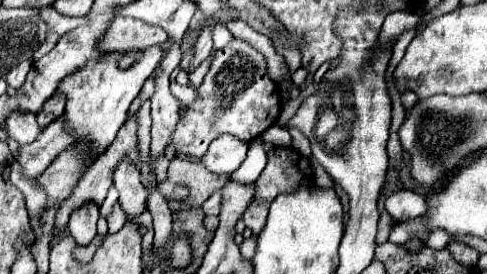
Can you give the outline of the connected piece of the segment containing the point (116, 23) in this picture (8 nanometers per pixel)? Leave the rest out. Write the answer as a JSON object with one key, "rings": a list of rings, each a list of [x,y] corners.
{"rings":[[[118,16],[110,22],[106,34],[98,40],[98,50],[130,50],[130,48],[148,48],[168,40],[168,34],[162,28],[144,24],[142,20],[132,20]]]}

